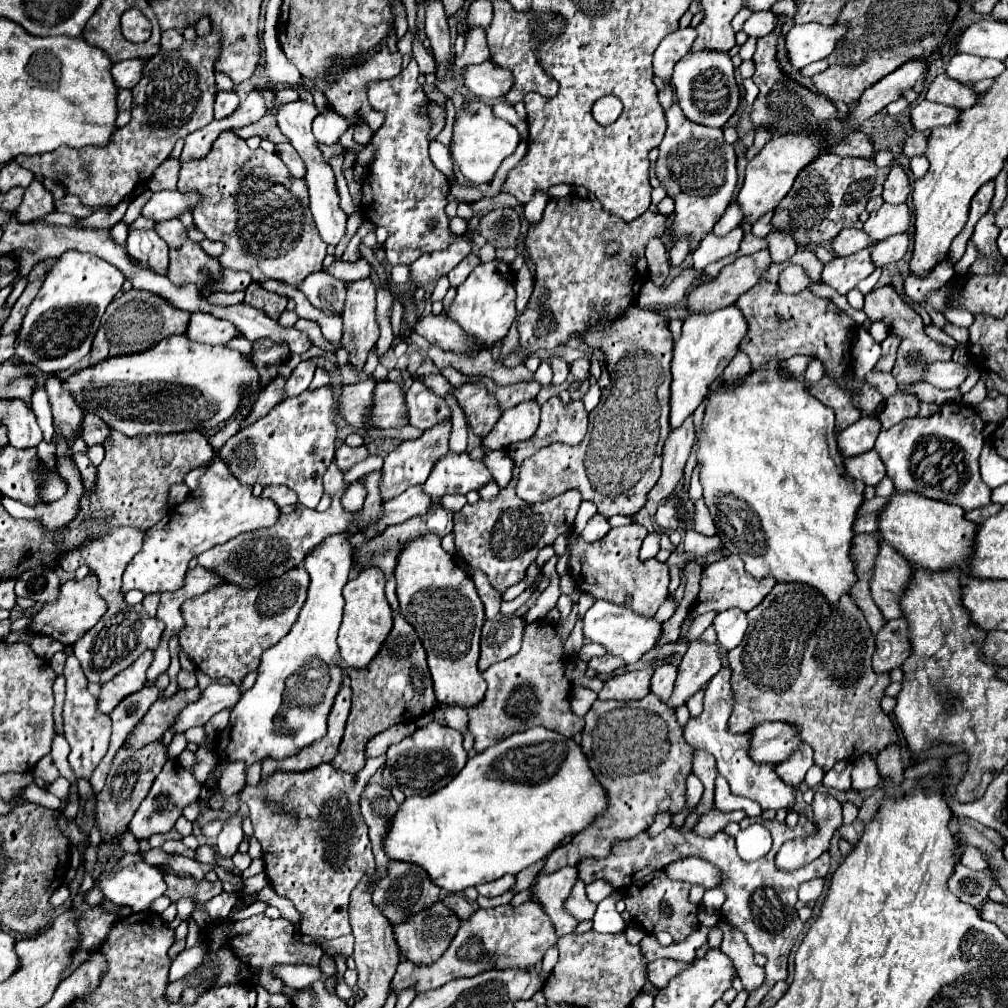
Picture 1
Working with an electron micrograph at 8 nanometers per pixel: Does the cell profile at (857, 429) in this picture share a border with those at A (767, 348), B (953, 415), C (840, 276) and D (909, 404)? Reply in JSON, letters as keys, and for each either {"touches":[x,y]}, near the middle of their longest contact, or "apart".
{"A":{"touches":[851,424]},"B":{"touches":[876,439]},"C":"apart","D":{"touches":[879,421]}}

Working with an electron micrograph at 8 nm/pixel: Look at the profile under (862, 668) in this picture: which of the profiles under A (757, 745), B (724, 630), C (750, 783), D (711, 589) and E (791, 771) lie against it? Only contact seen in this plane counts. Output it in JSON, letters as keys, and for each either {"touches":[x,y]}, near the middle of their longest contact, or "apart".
{"A":{"touches":[779,721]},"B":{"touches":[744,635]},"C":{"touches":[732,706]},"D":{"touches":[762,599]},"E":{"touches":[811,749]}}

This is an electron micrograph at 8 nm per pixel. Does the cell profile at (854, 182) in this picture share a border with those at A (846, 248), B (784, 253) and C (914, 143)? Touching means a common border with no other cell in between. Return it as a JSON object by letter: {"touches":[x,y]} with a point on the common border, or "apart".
{"A":{"touches":[839,232]},"B":{"touches":[789,232]},"C":"apart"}

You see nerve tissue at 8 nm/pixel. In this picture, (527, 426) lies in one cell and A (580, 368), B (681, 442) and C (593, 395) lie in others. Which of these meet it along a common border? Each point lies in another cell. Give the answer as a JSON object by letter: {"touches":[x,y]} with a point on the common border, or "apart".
{"A":"apart","B":"apart","C":"apart"}

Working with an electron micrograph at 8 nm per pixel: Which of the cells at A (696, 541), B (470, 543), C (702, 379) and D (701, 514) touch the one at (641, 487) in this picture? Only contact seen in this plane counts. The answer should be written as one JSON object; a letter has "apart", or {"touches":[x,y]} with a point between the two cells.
{"A":"apart","B":{"touches":[549,498]},"C":{"touches":[669,387]},"D":"apart"}

